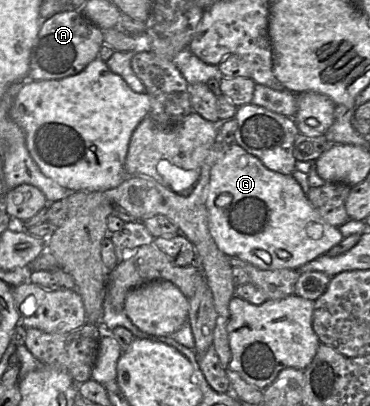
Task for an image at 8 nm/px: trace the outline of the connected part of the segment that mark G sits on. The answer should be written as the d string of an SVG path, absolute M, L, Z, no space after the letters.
M236 143L211 169L206 208L218 248L263 270L299 269L343 239L339 228L328 224L312 206L292 174L268 169Z

